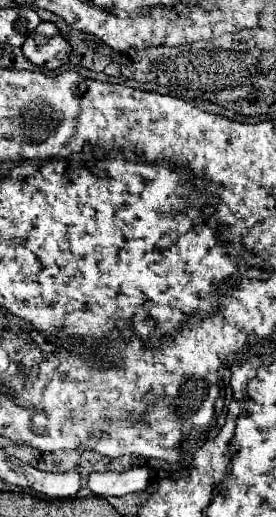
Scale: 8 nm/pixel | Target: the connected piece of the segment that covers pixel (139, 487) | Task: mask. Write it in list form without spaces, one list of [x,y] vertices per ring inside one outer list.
[[[130,468],[124,472],[90,474],[86,486],[92,494],[102,496],[102,498],[142,492],[148,486],[148,468]]]

